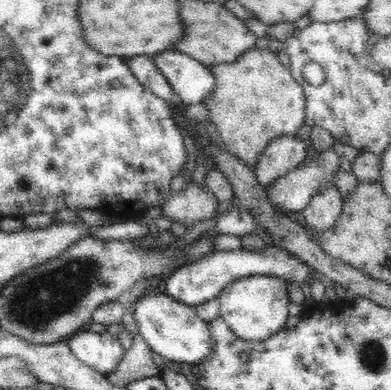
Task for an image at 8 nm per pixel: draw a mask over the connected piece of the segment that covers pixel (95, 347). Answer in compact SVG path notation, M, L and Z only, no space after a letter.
M84 327L67 338L72 354L84 364L104 374L114 372L126 350L117 337Z

